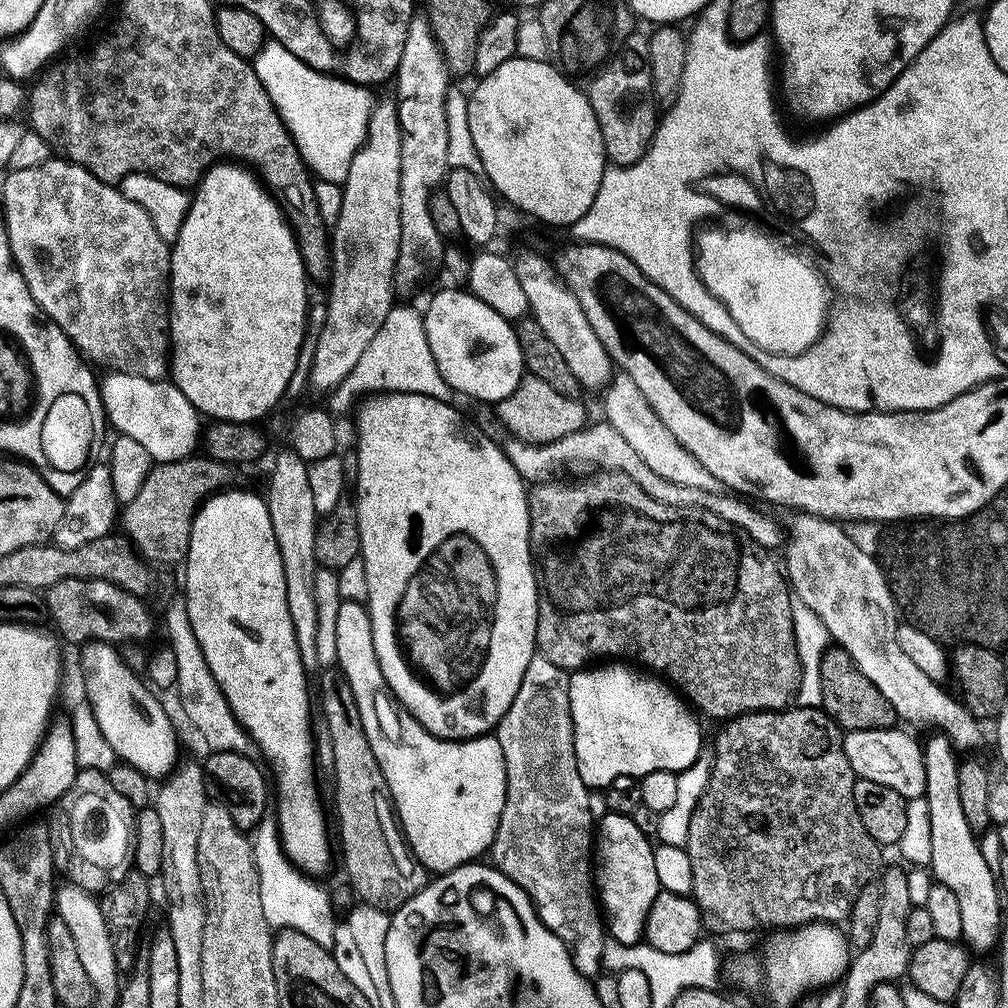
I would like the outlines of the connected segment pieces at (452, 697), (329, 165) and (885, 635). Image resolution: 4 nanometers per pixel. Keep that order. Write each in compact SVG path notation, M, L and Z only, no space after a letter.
M394 392L391 394L376 394L371 398L365 399L359 405L360 417L356 424L360 427L360 504L356 508L356 513L360 519L360 546L362 557L365 562L366 578L369 579L369 598L366 603L368 617L374 621L372 629L374 630L374 650L378 650L378 662L382 674L386 678L388 688L393 697L402 705L405 712L410 713L414 719L419 722L430 734L434 734L439 740L451 740L459 742L462 740L475 740L478 736L486 736L495 733L500 727L502 718L514 706L514 698L518 698L518 690L522 686L522 678L526 678L526 670L530 666L533 656L537 655L536 631L538 630L538 614L540 613L540 586L538 583L538 568L534 563L534 549L532 546L532 509L530 507L530 492L526 487L525 481L520 479L518 470L508 460L503 447L489 438L485 432L480 431L475 423L467 424L462 417L455 411L457 410L451 404L443 404L429 396L415 396L414 394L402 394Z
M275 42L269 43L256 57L254 67L309 169L321 180L316 193L324 220L335 224L344 205L342 186L347 184L352 163L368 140L373 93L342 78L331 80L334 79L331 75L314 71Z
M796 512L791 516L793 517L788 522L788 528L792 540L784 548L784 566L795 597L824 622L831 639L851 656L857 669L891 703L901 721L909 720L910 723L921 724L924 728L936 728L932 730L946 734L953 748L961 753L975 753L972 751L984 744L984 732L980 729L983 728L981 721L973 717L968 707L959 699L954 700L948 693L943 692L944 688L939 683L918 670L898 643L897 628L902 623L902 613L896 597L892 595L892 587L888 585L883 565L853 541L841 523L808 513Z

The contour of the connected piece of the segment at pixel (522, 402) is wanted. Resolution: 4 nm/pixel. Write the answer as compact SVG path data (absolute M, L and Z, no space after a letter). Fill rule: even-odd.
M528 374L515 394L495 405L494 416L508 432L509 437L515 440L526 444L553 444L589 427L588 412L580 404L582 403L579 399L564 397L549 383Z

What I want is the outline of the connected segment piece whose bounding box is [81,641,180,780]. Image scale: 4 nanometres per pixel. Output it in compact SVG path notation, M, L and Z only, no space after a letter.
M93 641L85 645L81 652L83 652L82 672L88 694L87 701L95 711L102 734L110 746L114 747L117 759L131 765L151 780L167 779L179 765L180 746L174 724L163 704L156 698L157 693L144 680L143 683L141 678L125 664L113 645Z

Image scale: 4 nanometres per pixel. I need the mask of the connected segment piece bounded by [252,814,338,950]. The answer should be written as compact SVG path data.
M274 814L264 816L252 841L261 882L262 910L265 911L268 924L274 930L306 934L306 938L318 942L318 946L331 949L338 923L338 917L332 913L332 900L316 885L319 883L313 877L301 872L284 853L279 817Z

